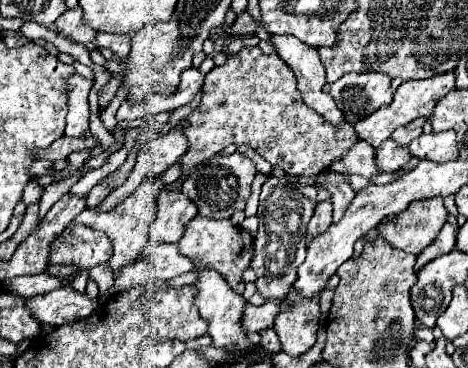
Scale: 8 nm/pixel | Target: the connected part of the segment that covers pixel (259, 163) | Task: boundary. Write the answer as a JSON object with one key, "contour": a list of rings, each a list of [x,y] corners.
{"contour":[[[239,146],[237,148],[239,152],[243,152],[243,154],[247,154],[251,160],[253,160],[253,164],[257,166],[257,170],[261,172],[261,174],[271,174],[271,170],[273,170],[273,166],[267,162],[267,160],[263,160],[257,152],[253,152],[249,146]]]}

